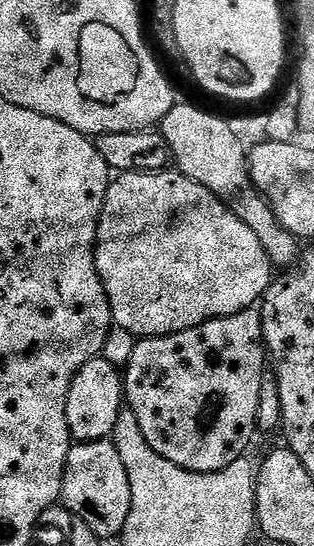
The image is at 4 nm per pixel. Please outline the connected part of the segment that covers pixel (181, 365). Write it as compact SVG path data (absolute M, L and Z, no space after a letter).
M255 308L207 321L174 335L137 340L134 355L130 355L122 372L127 408L134 419L138 419L146 443L150 443L162 459L170 459L170 463L186 471L217 473L249 452L248 444L258 433L258 399L266 372L262 319Z

